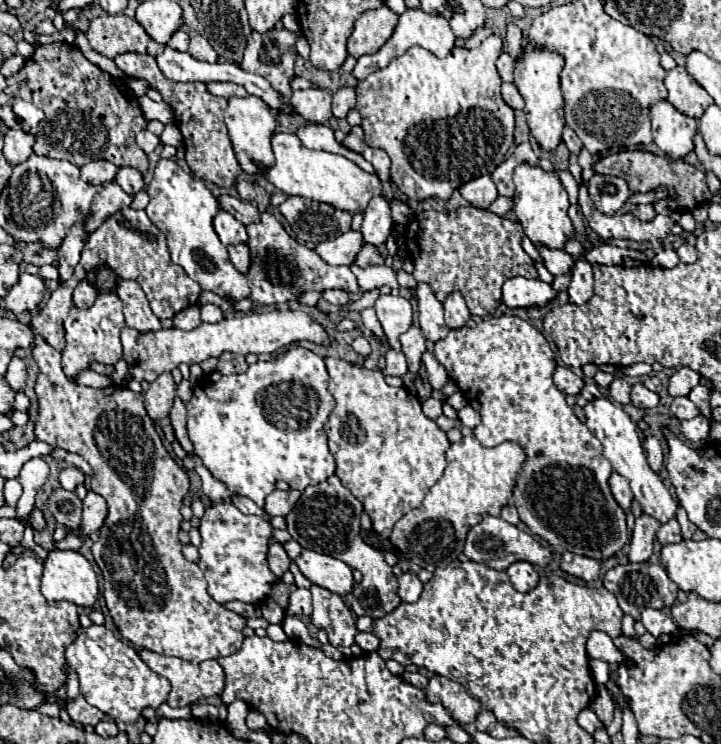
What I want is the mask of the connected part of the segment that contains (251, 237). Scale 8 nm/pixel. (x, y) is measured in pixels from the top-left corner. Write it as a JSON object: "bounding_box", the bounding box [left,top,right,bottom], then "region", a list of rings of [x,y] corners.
{"bounding_box":[246,213,358,305],"region":[[[260,213],[258,223],[250,223],[248,231],[248,247],[250,247],[250,269],[246,273],[250,285],[250,299],[256,305],[282,305],[288,301],[296,301],[306,291],[326,291],[326,289],[342,289],[356,291],[358,283],[350,267],[332,267],[314,249],[300,245],[292,239],[280,221],[268,213]]]}

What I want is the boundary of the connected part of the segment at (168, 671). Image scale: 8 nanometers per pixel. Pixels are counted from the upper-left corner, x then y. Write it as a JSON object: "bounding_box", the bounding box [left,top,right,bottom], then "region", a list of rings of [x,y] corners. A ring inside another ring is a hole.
{"bounding_box":[138,649,226,707],"region":[[[140,649],[138,655],[154,673],[158,673],[158,675],[162,675],[170,681],[170,685],[172,685],[172,691],[168,695],[168,705],[170,707],[186,707],[186,705],[192,705],[194,701],[204,699],[204,697],[222,695],[222,691],[224,691],[226,675],[224,675],[224,669],[220,667],[220,663],[216,659],[202,661],[202,663],[190,663],[190,661],[182,661],[178,657],[158,655],[150,649]]]}

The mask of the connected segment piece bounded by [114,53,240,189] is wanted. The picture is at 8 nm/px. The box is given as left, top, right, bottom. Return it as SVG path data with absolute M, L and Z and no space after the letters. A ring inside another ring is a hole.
M122 53L114 59L114 63L128 75L128 77L140 77L150 83L150 87L158 89L162 93L162 99L174 107L174 123L180 127L184 135L184 149L186 149L186 163L192 169L192 173L204 181L212 181L218 187L232 187L236 183L236 177L240 173L240 165L236 161L228 129L224 123L224 109L226 99L214 97L206 91L204 83L176 83L162 75L158 69L156 57L152 55L140 55L140 53Z

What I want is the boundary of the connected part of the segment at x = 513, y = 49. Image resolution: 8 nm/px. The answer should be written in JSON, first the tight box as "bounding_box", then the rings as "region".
{"bounding_box":[506,23,522,59],"region":[[[510,23],[508,29],[506,29],[506,43],[508,43],[508,53],[516,59],[518,53],[520,53],[520,47],[522,47],[522,29],[516,25],[516,23]]]}

